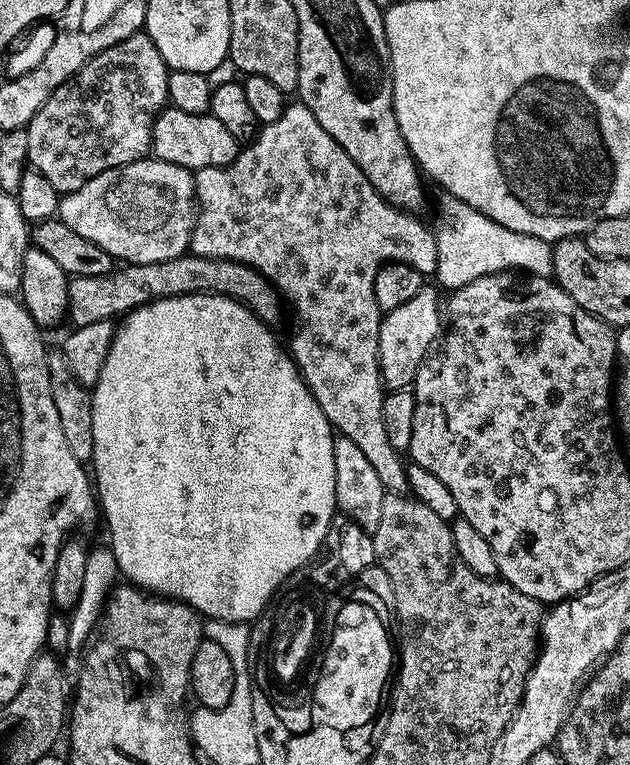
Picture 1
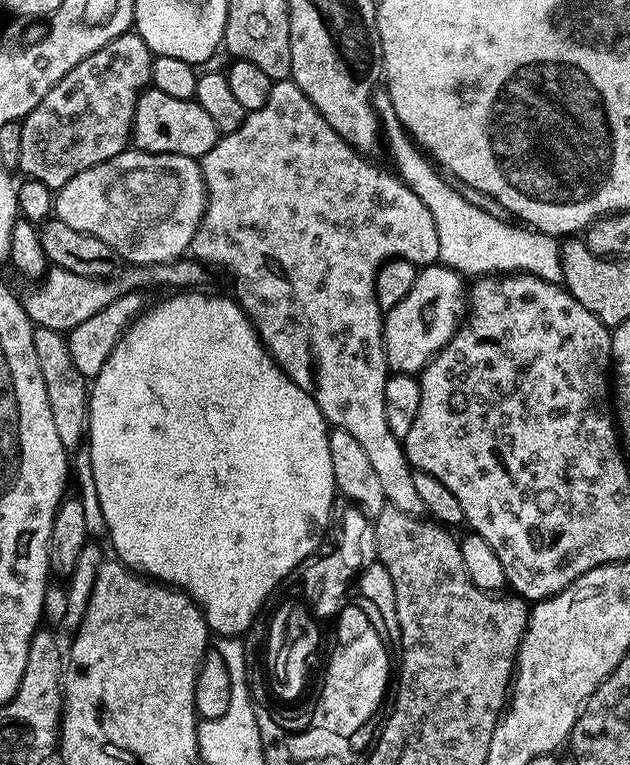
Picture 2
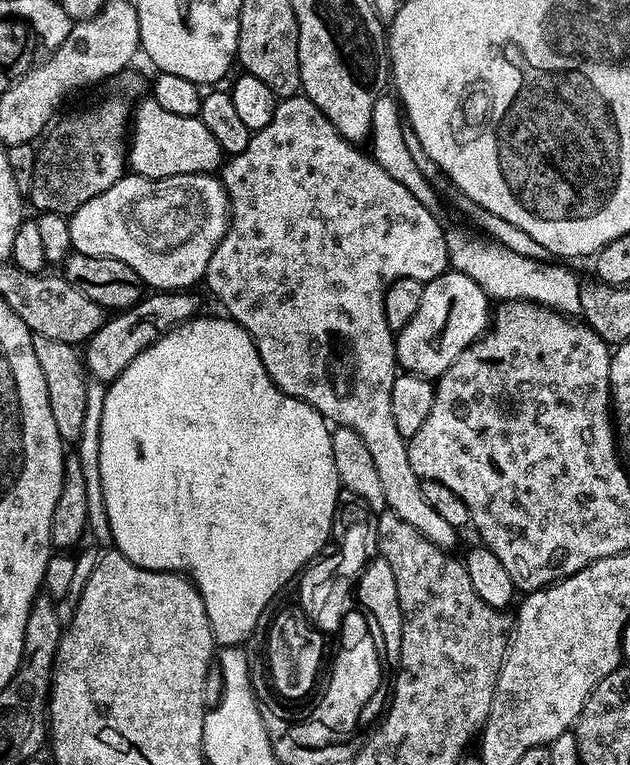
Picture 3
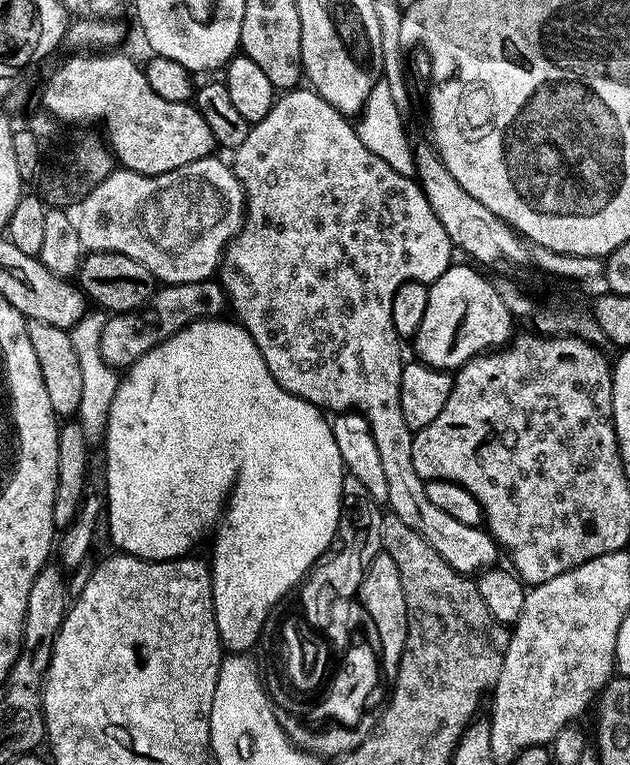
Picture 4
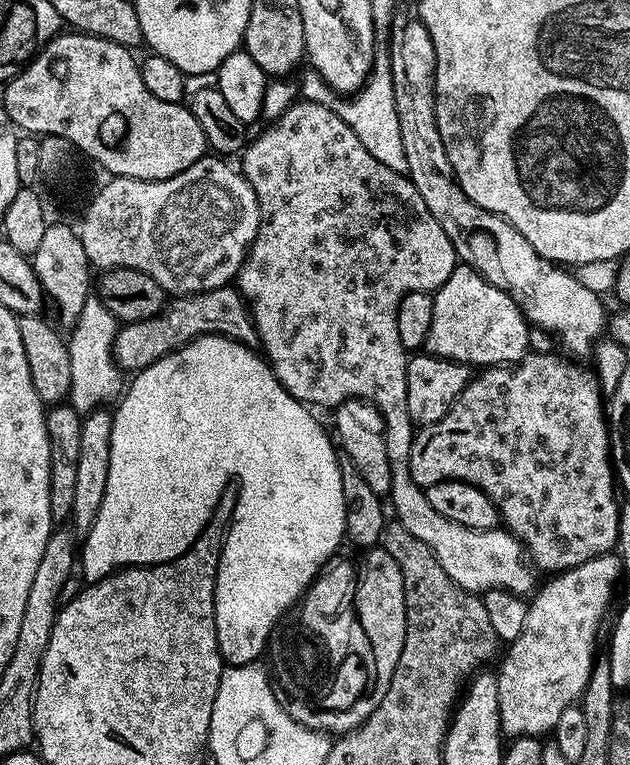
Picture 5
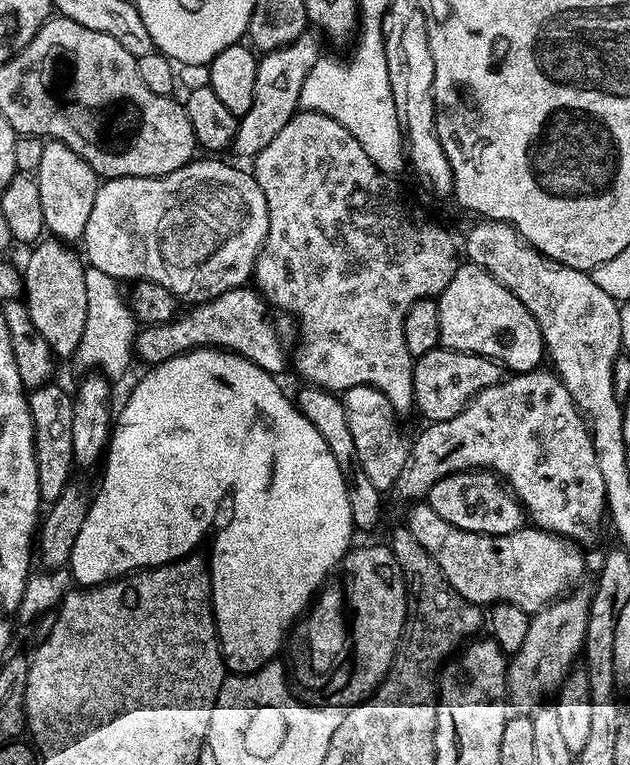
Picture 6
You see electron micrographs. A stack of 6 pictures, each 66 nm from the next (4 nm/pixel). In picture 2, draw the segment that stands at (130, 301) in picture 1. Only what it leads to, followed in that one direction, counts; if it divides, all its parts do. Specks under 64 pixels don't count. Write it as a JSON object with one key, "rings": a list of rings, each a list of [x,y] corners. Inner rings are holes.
{"rings":[[[181,258],[169,264],[149,267],[147,272],[143,267],[132,266],[116,278],[93,278],[76,275],[64,268],[53,267],[45,275],[43,282],[35,287],[36,290],[28,293],[25,298],[23,296],[22,305],[33,325],[67,334],[74,326],[86,322],[87,318],[94,318],[94,314],[101,312],[110,302],[127,294],[141,291],[144,274],[148,274],[149,282],[156,286],[170,286],[172,290],[190,290],[201,287],[200,284],[205,282],[204,268],[205,265],[195,259]]]}

